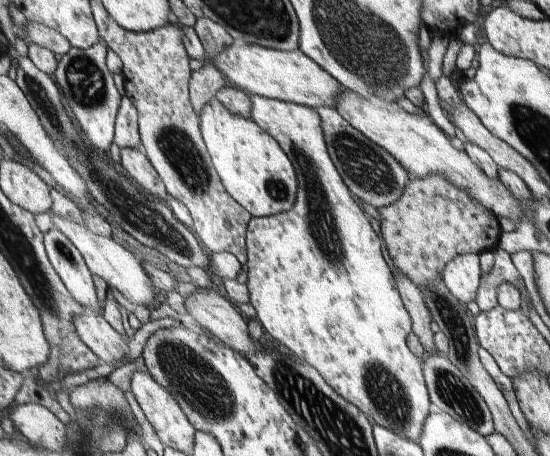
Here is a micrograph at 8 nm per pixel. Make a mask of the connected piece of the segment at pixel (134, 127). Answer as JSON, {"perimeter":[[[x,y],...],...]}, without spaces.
{"perimeter":[[[127,96],[122,97],[114,125],[114,142],[121,148],[144,151],[138,129],[138,108]]]}

